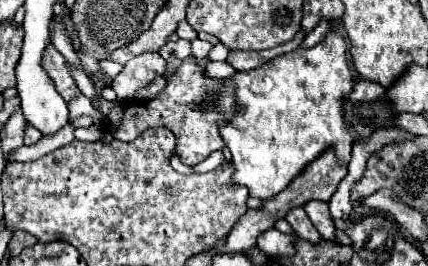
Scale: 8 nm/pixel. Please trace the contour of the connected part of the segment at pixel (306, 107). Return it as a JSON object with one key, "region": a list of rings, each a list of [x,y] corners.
{"region":[[[330,27],[328,35],[310,49],[294,49],[290,53],[278,55],[262,67],[250,71],[236,71],[232,77],[222,81],[230,81],[234,85],[236,115],[230,121],[220,121],[220,135],[232,153],[234,175],[232,181],[236,185],[244,185],[250,189],[252,197],[260,197],[262,201],[274,197],[304,169],[306,163],[316,159],[324,149],[334,147],[336,157],[348,165],[350,149],[352,149],[352,133],[344,119],[342,103],[352,93],[352,73],[346,63],[346,41],[336,29]]]}

